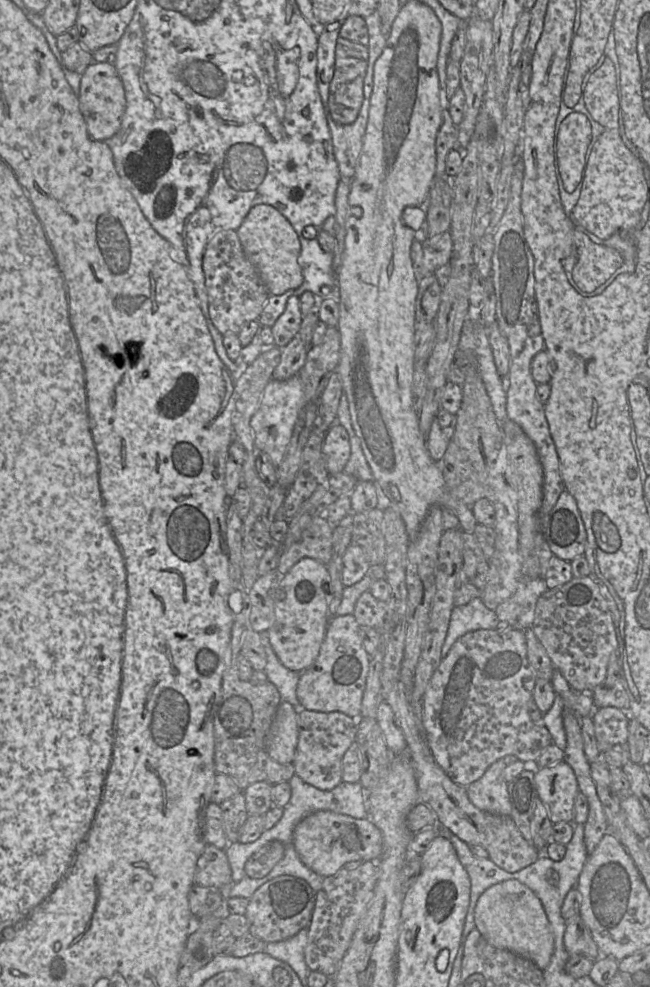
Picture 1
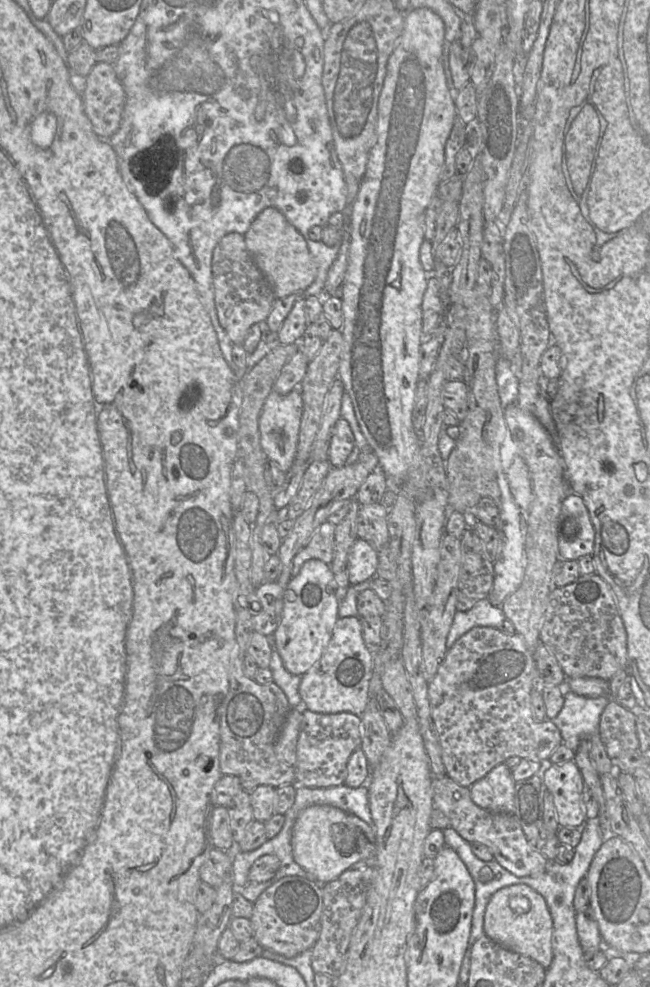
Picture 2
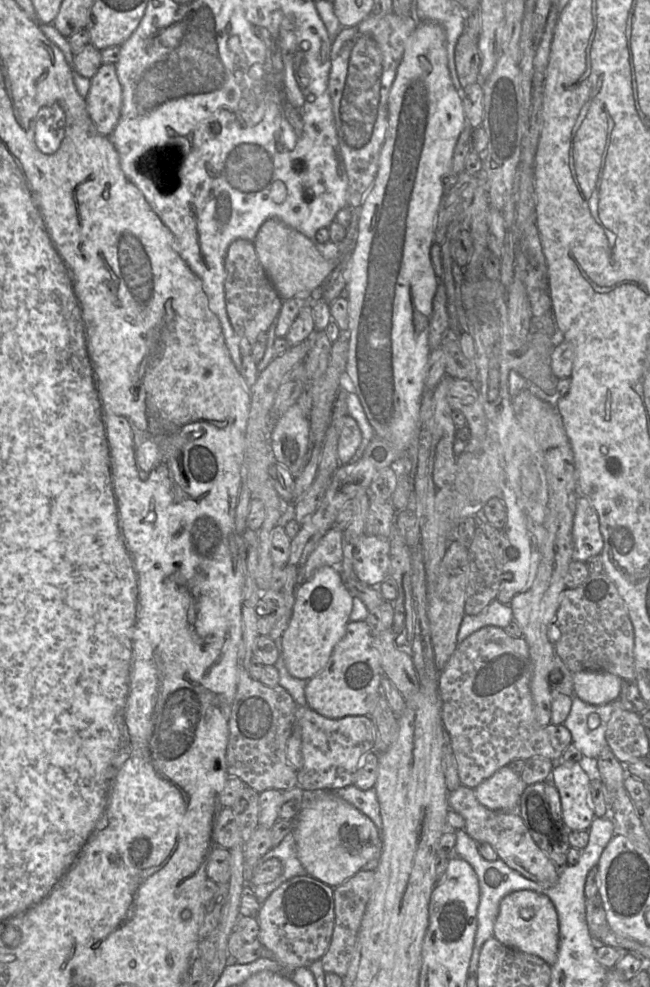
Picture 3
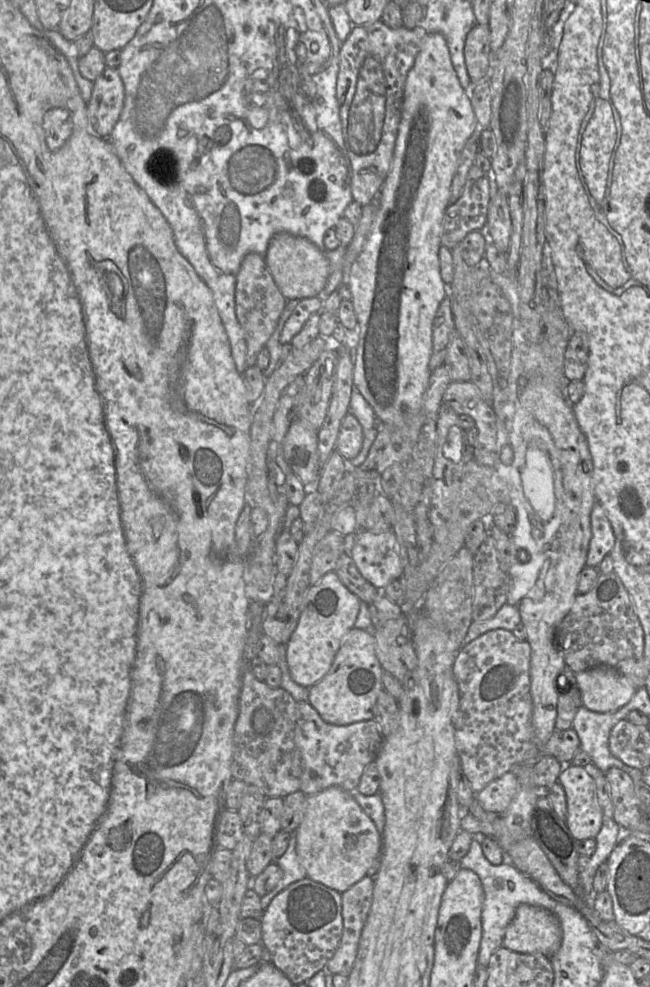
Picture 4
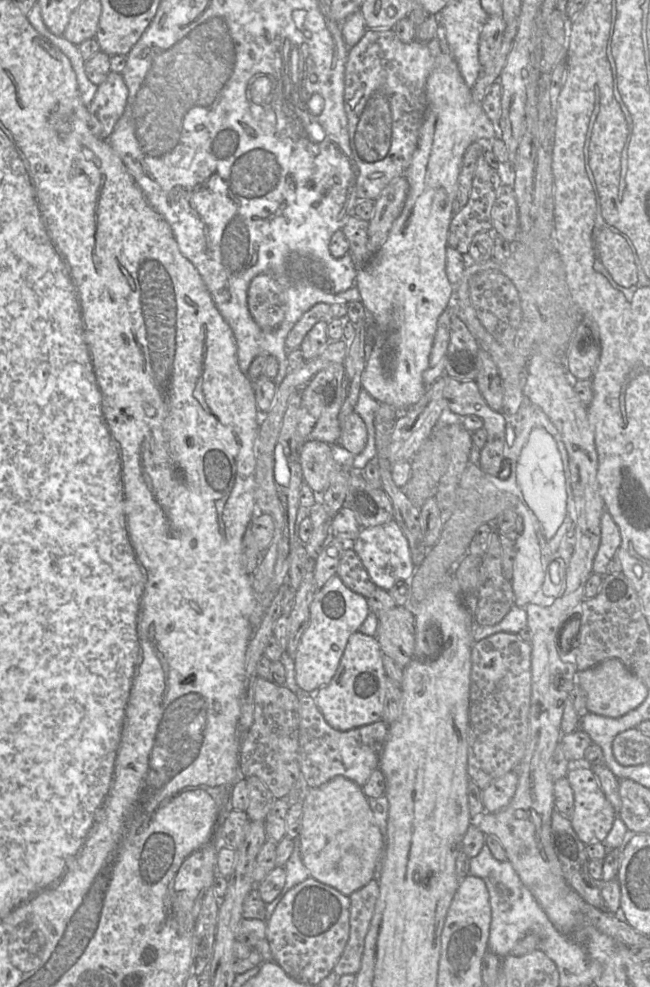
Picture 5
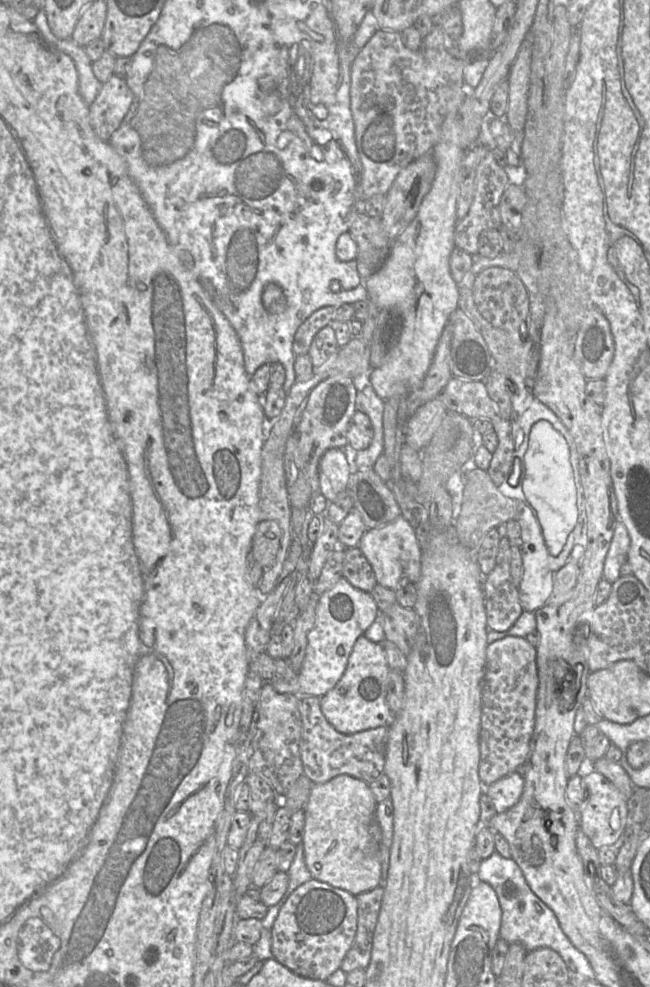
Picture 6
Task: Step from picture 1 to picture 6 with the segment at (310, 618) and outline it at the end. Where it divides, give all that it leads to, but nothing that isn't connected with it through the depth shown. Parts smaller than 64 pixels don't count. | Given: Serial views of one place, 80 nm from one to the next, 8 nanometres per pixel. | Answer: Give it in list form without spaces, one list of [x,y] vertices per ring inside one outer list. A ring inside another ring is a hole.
[[[344,577],[341,578],[330,590],[319,595],[319,599],[318,599],[318,602],[315,607],[315,623],[314,623],[313,628],[308,632],[308,635],[307,635],[308,643],[307,643],[307,648],[306,648],[306,654],[305,654],[302,666],[301,666],[300,670],[298,671],[298,673],[296,674],[296,680],[294,680],[294,681],[271,680],[271,681],[265,681],[265,682],[270,682],[272,684],[272,686],[280,693],[289,693],[289,694],[298,695],[298,696],[317,696],[317,697],[324,696],[326,693],[328,693],[330,690],[332,690],[336,686],[336,684],[339,682],[339,680],[341,679],[341,677],[343,676],[343,674],[347,668],[348,659],[349,659],[349,656],[351,654],[351,651],[353,649],[353,646],[354,646],[356,640],[360,636],[364,635],[365,631],[373,624],[373,622],[375,621],[375,619],[378,617],[379,614],[380,614],[380,611],[378,609],[378,606],[377,606],[374,598],[371,596],[371,594],[369,592],[360,590],[360,589],[354,587]]]

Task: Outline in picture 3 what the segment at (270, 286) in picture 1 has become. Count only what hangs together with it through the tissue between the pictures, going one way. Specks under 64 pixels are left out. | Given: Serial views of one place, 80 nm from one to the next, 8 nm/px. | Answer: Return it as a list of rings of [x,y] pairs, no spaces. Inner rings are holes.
[[[277,218],[266,220],[253,240],[253,246],[262,267],[282,300],[293,297],[319,298],[326,278],[339,261],[349,261],[353,247],[344,248],[338,260],[326,260],[315,244],[302,233]]]

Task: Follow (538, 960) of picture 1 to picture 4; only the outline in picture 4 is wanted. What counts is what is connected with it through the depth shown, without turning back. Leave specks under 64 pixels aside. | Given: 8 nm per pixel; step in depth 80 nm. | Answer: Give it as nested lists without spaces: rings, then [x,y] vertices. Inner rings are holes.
[[[529,904],[517,907],[514,918],[508,925],[503,947],[510,951],[522,954],[539,953],[551,958],[561,945],[561,928],[559,920],[551,911]]]

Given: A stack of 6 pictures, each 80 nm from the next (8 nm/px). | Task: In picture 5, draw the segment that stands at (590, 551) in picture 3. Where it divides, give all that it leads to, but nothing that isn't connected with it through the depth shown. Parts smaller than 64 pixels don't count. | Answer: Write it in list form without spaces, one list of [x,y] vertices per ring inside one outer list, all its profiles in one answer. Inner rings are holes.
[[[608,512],[601,516],[601,541],[593,561],[593,571],[600,575],[608,574],[608,563],[616,556],[621,544],[619,527]]]

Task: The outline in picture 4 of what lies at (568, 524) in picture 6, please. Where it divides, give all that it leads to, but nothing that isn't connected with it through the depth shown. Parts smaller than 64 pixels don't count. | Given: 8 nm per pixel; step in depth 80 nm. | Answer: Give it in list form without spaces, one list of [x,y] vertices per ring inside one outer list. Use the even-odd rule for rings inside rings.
[[[535,446],[527,450],[521,483],[524,496],[536,514],[544,523],[550,521],[556,509],[554,470],[544,450]]]

